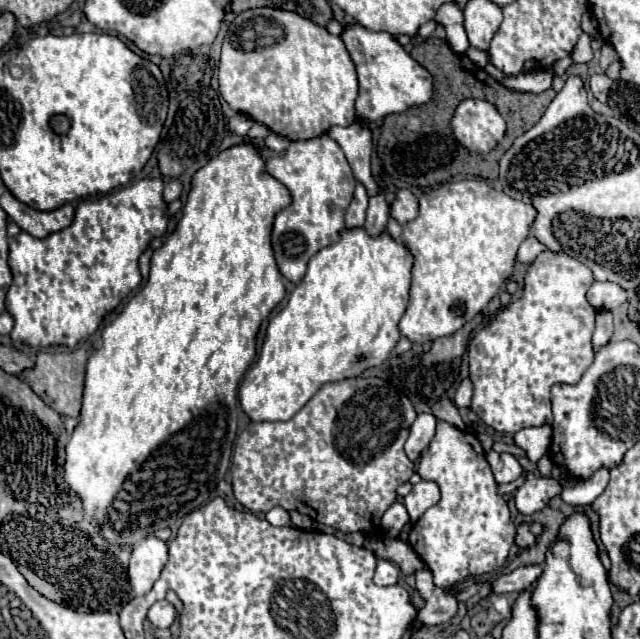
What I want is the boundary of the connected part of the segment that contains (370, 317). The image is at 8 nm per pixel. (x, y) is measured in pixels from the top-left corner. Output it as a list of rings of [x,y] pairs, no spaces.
[[[364,228],[344,230],[340,242],[336,242],[336,244],[320,250],[318,254],[314,254],[310,258],[310,262],[308,262],[306,276],[302,278],[302,282],[290,294],[288,304],[284,306],[284,310],[280,310],[270,320],[268,330],[266,330],[266,340],[264,340],[264,346],[262,346],[262,352],[260,352],[260,358],[248,368],[248,372],[244,374],[244,378],[242,378],[240,386],[238,386],[238,402],[240,402],[240,408],[248,414],[248,418],[252,422],[280,422],[280,420],[284,422],[284,420],[290,420],[320,390],[320,386],[324,386],[326,382],[336,382],[336,380],[360,376],[364,370],[374,368],[374,366],[380,366],[390,356],[390,352],[394,350],[394,346],[396,346],[396,342],[400,338],[398,322],[402,318],[402,312],[406,312],[406,304],[410,300],[410,296],[408,296],[408,290],[410,290],[410,272],[412,272],[412,256],[408,254],[408,250],[400,242],[392,240],[388,234],[382,234],[378,238],[372,238],[372,236],[366,234]]]

